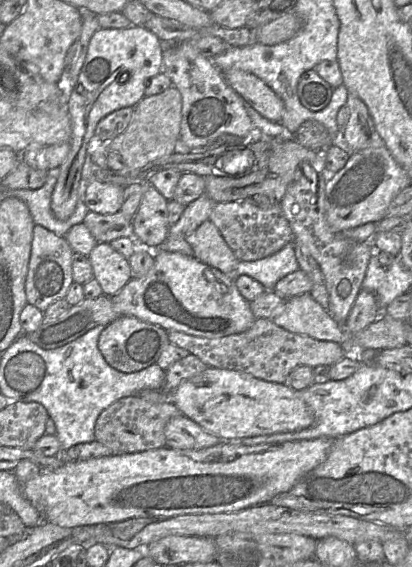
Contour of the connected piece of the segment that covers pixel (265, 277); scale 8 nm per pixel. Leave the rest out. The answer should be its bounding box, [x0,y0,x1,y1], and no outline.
[234,242,299,291]

